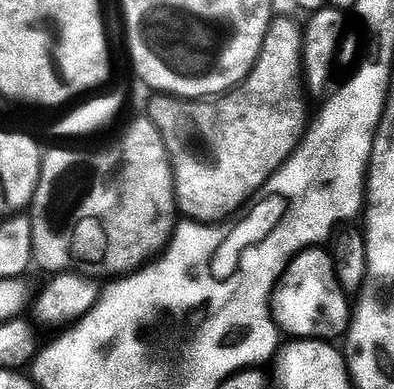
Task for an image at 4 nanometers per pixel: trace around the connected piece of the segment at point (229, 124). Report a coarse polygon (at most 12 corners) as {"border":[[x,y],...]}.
{"border":[[301,24],[244,82],[157,94],[179,214],[220,225],[306,134]]}

